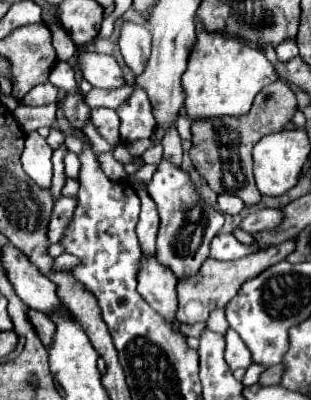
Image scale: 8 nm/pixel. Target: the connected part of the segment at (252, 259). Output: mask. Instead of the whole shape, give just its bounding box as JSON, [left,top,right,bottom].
[176,240,294,324]

